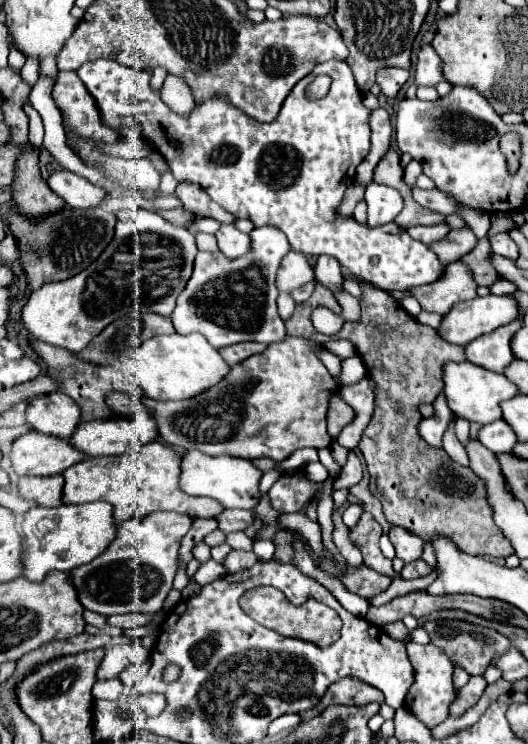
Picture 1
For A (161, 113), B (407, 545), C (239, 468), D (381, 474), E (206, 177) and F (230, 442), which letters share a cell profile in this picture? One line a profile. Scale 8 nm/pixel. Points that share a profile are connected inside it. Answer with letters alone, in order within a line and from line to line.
A E
B
C
D
F

